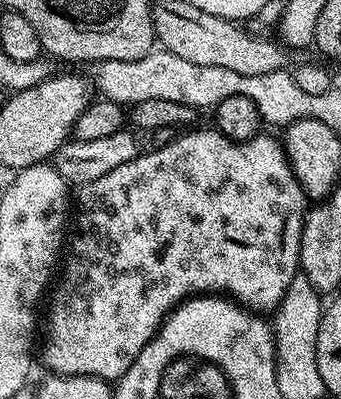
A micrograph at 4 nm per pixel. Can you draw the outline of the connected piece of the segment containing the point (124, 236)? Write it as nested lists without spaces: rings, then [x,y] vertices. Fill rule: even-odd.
[[[191,128],[183,134],[180,138],[175,138],[172,142],[167,142],[164,146],[159,146],[156,150],[148,152],[141,152],[133,160],[129,160],[125,164],[117,164],[115,168],[109,172],[105,172],[103,176],[97,176],[97,180],[89,180],[82,183],[78,187],[79,195],[74,195],[73,202],[79,205],[79,211],[74,211],[73,214],[73,230],[75,226],[75,235],[70,235],[69,245],[65,250],[65,257],[61,262],[61,269],[57,274],[57,281],[54,283],[55,291],[51,294],[51,303],[47,306],[47,335],[43,338],[43,362],[48,366],[48,371],[56,374],[76,374],[77,376],[89,376],[90,378],[102,378],[104,380],[118,380],[122,378],[123,373],[128,370],[133,364],[133,360],[145,348],[145,344],[149,344],[152,338],[159,333],[159,327],[163,325],[165,319],[174,311],[175,307],[180,302],[192,296],[226,296],[230,301],[246,308],[251,312],[263,312],[259,310],[268,310],[274,312],[278,310],[279,306],[283,303],[283,298],[287,295],[287,289],[291,287],[291,282],[297,276],[299,270],[299,245],[301,244],[301,232],[303,231],[303,217],[307,215],[309,209],[309,199],[306,190],[303,189],[302,184],[299,183],[296,171],[287,163],[289,159],[288,151],[285,149],[284,143],[278,142],[275,138],[270,138],[267,134],[259,134],[256,138],[247,138],[244,142],[231,142],[232,140],[228,135],[224,134],[222,129],[214,128],[215,130],[199,130],[200,128]]]

